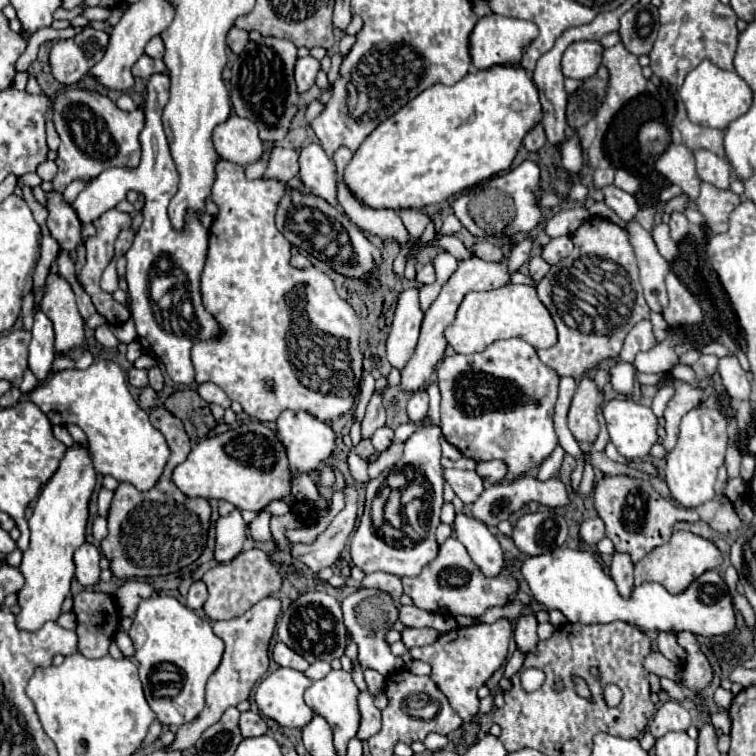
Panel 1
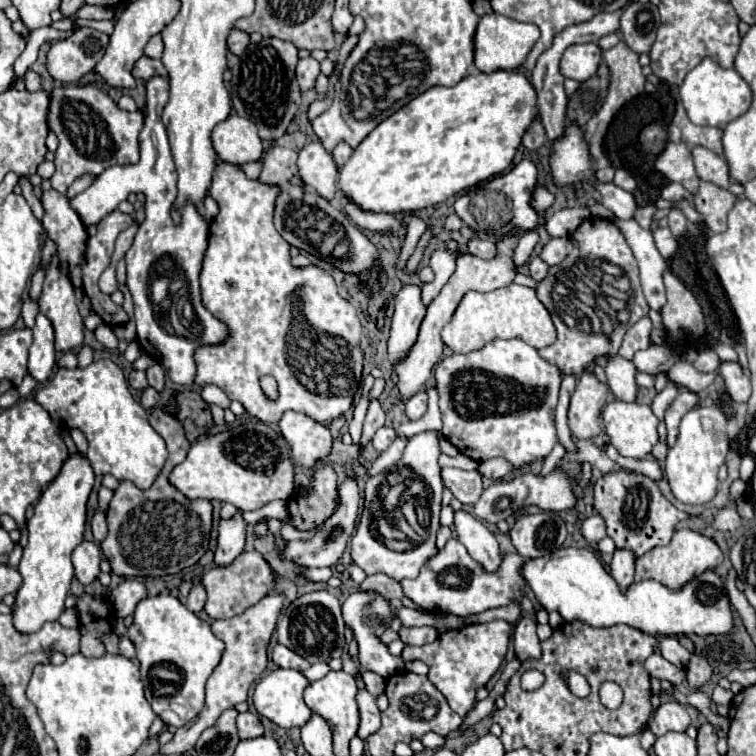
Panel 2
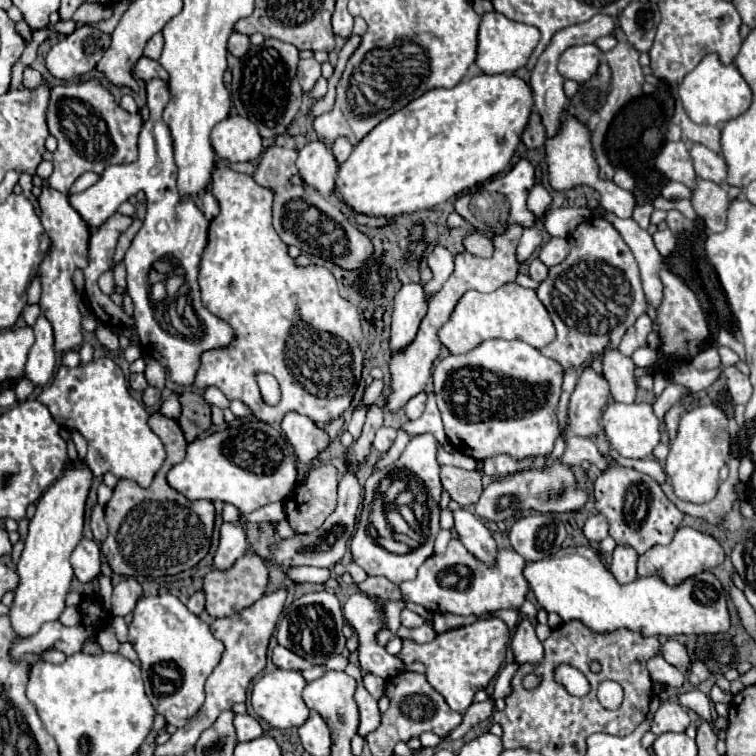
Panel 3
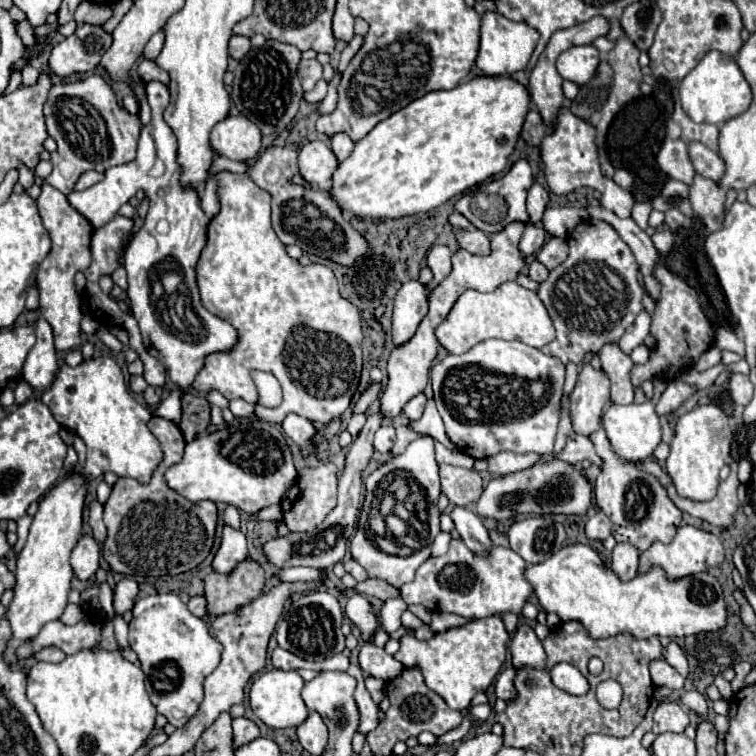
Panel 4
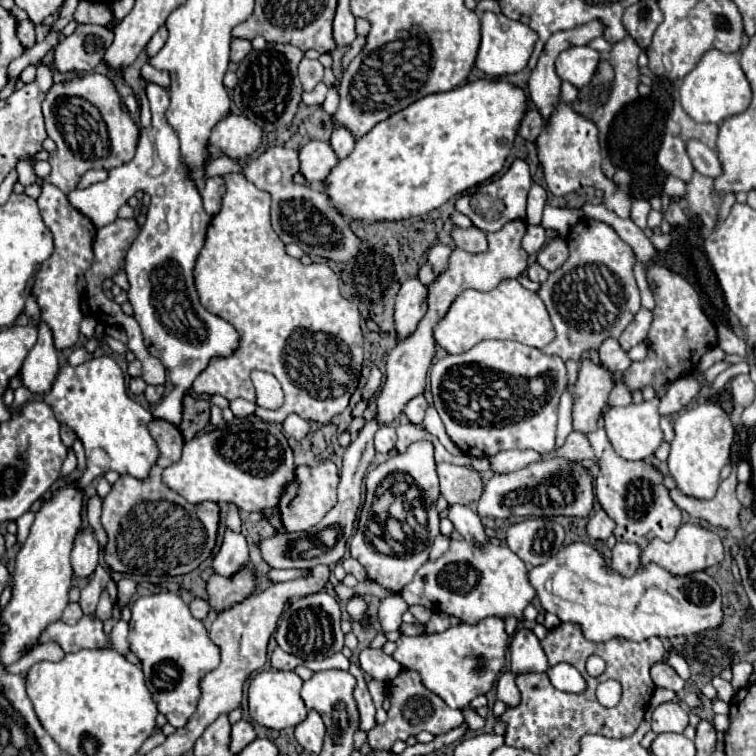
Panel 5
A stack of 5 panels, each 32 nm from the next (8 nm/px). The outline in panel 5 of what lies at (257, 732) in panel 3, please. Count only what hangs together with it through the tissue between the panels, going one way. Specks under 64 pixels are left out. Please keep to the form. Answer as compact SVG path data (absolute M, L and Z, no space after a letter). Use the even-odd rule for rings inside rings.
M238 720L236 724L232 724L232 742L230 742L230 750L234 754L238 754L246 744L250 744L256 738L256 730L252 726L252 722L246 720Z

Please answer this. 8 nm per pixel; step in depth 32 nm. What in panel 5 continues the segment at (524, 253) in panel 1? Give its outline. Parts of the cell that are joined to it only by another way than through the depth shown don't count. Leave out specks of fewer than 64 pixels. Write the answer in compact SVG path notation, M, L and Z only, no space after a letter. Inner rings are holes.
M528 224L526 226L526 234L522 238L522 248L528 252L528 254L536 254L546 242L546 230L542 226L532 226Z

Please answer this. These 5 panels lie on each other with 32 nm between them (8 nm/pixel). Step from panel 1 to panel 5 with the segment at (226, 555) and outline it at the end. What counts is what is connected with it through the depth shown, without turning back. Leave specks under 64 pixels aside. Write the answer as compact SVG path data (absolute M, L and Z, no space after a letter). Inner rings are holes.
M228 528L224 534L224 542L222 542L218 554L214 556L212 568L222 576L232 576L234 572L238 572L240 566L246 566L246 564L250 564L246 538L244 538L244 534L232 532Z

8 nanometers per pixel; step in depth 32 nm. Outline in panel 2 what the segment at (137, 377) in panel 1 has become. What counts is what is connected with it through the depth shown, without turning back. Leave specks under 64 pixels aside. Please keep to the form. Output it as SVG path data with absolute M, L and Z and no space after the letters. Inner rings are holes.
M130 370L128 382L130 382L130 386L132 386L132 388L136 388L136 390L144 390L144 388L148 386L146 372L142 372L142 370Z

